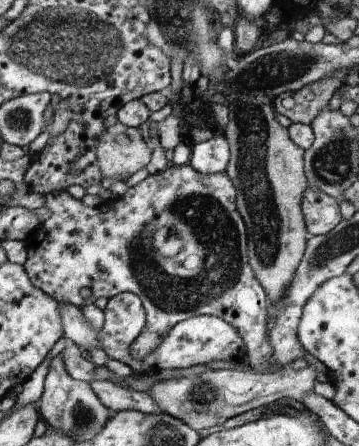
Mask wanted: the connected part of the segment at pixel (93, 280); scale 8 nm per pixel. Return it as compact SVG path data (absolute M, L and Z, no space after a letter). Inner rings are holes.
M169 164L163 171L149 175L137 185L128 188L123 196L104 201L95 207L84 206L82 200L75 200L75 198L69 196L66 191L50 193L44 197L45 206L50 209L51 216L39 226L33 234L30 234L25 241L28 251L28 262L25 264L24 268L28 272L29 279L31 279L33 284L39 287L40 290L53 296L53 298L59 300L59 302L65 301L66 303L81 308L90 304L94 305L101 297L105 297L109 300L127 292L139 294L141 300L145 302L145 308L149 310L149 324L151 324L149 328L155 330L155 337L147 338L147 336L149 336L149 330L147 330L147 332L133 344L132 352L134 356L139 359L144 359L145 356L156 349L164 337L182 321L200 315L216 315L227 320L229 324L235 326L237 331L240 332L240 336L248 346L247 360L252 367L252 371L260 374L278 373L282 371L283 368L279 367L274 361L275 352L270 342L270 329L268 325L271 302L269 302L267 291L264 290L264 287L256 278L256 272L252 270L248 250L248 228L238 208L238 196L239 192L237 191L236 184L232 182L232 179L227 173L203 174L195 170L191 164L182 166ZM83 288L88 288L90 290L91 295L88 298L83 298L83 296L81 296L81 290L83 290Z

